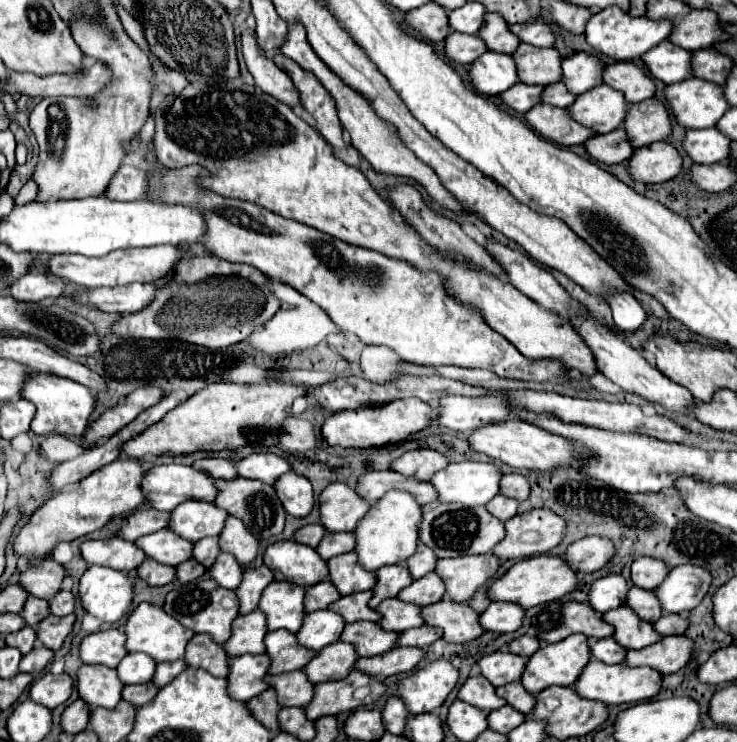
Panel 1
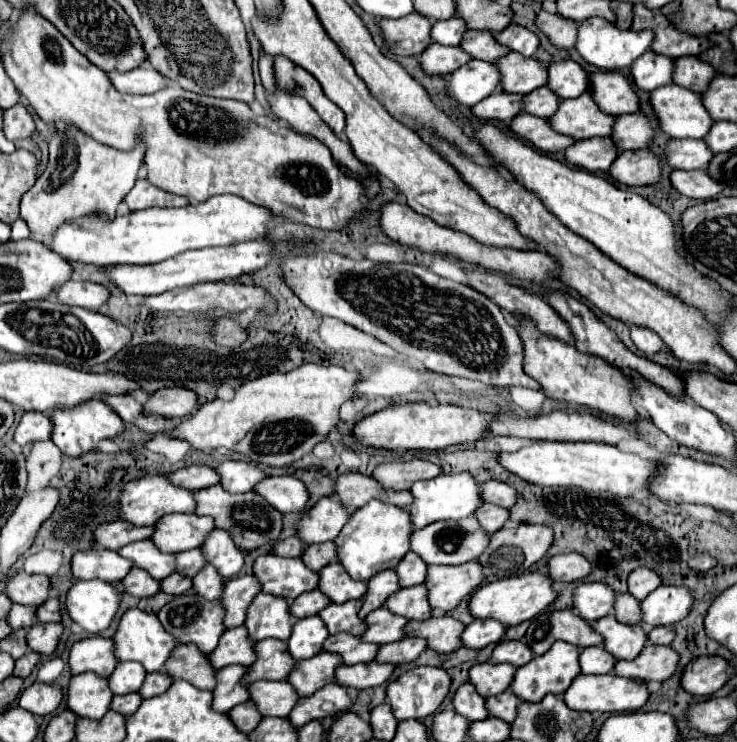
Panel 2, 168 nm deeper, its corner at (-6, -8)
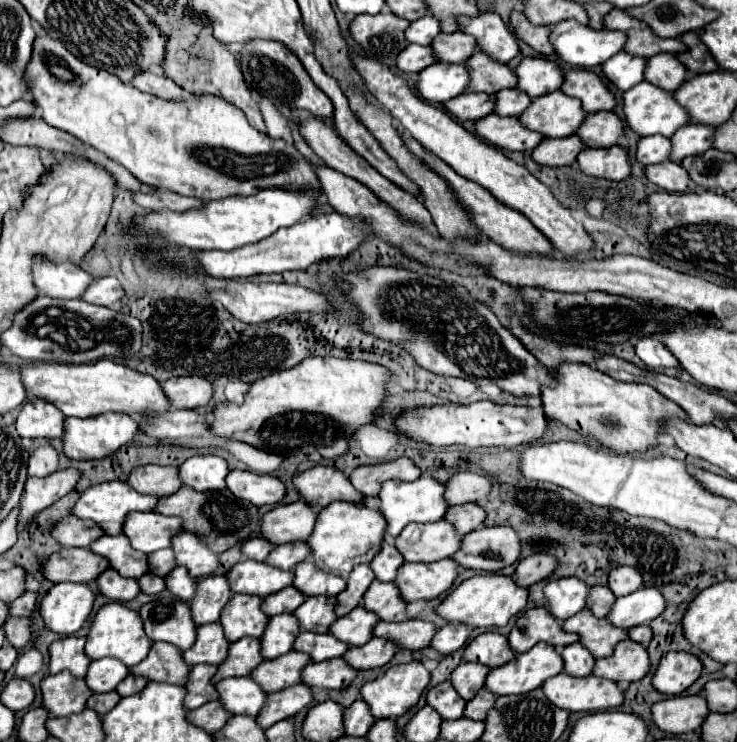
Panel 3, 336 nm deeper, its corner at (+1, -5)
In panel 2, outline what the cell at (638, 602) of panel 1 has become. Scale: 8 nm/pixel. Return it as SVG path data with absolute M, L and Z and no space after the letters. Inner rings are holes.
M629 593L619 595L615 599L615 617L627 625L641 623L641 601L633 599Z

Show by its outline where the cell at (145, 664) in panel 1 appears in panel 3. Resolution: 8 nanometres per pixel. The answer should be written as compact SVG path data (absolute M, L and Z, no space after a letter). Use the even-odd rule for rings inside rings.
M94 660L84 680L92 692L112 692L126 676L128 668L120 660Z

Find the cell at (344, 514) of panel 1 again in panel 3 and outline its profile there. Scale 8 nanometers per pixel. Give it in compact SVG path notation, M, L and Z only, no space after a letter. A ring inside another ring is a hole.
M304 500L292 504L280 504L262 516L262 536L274 546L306 540L316 524L316 510L312 510Z

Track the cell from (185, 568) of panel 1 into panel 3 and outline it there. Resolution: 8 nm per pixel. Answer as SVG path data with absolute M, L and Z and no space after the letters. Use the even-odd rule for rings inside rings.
M150 572L146 576L138 578L138 586L140 586L140 592L144 592L144 594L160 594L166 588L164 580L160 576L150 574Z

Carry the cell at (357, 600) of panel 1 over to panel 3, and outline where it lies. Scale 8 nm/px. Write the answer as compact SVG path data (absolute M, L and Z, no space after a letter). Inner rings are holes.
M310 596L298 606L298 612L292 612L292 614L298 618L298 624L302 630L326 634L328 626L336 620L334 606L336 606L334 598Z

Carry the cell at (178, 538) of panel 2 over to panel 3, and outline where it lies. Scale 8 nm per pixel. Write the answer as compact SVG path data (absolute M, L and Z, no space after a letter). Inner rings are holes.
M130 512L130 516L126 516L126 524L122 524L122 534L128 536L130 546L144 554L170 548L172 536L180 530L182 522L176 516L156 512Z

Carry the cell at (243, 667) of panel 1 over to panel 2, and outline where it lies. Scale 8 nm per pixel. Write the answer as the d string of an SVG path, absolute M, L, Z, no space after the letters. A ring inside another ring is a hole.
M229 665L217 671L217 687L213 691L213 709L219 713L231 711L235 705L241 705L251 699L247 685L241 683L245 677L247 667L243 665Z

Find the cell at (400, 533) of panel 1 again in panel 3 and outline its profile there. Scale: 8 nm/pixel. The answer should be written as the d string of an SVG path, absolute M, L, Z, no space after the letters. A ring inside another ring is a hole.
M334 502L320 510L314 532L308 536L306 544L310 546L314 564L320 570L346 580L346 576L352 572L356 564L368 564L378 554L380 544L384 540L384 530L386 520L378 514L378 510L372 510L364 504Z

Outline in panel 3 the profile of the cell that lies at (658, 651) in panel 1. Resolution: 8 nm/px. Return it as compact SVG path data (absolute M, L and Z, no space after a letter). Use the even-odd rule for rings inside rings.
M622 640L614 646L614 654L608 658L598 658L594 662L594 676L614 680L614 682L636 682L644 678L650 670L648 652L642 644L632 640Z

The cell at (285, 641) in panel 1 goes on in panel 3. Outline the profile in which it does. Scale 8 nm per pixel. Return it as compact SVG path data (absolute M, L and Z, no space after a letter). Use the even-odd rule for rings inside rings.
M242 638L230 644L226 660L218 666L218 672L214 674L214 682L230 676L248 676L260 662L260 642L256 638Z

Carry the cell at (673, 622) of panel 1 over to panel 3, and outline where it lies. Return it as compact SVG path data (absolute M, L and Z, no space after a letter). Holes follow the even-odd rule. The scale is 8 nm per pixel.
M634 626L628 630L628 638L646 646L652 640L652 630L650 630L650 626Z

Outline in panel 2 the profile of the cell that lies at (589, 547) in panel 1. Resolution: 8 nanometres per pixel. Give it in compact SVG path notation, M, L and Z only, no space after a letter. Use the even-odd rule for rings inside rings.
M581 553L555 555L555 557L549 559L547 567L549 567L551 579L557 581L557 583L583 581L589 575L589 571L591 571L591 565L587 563L587 559Z

